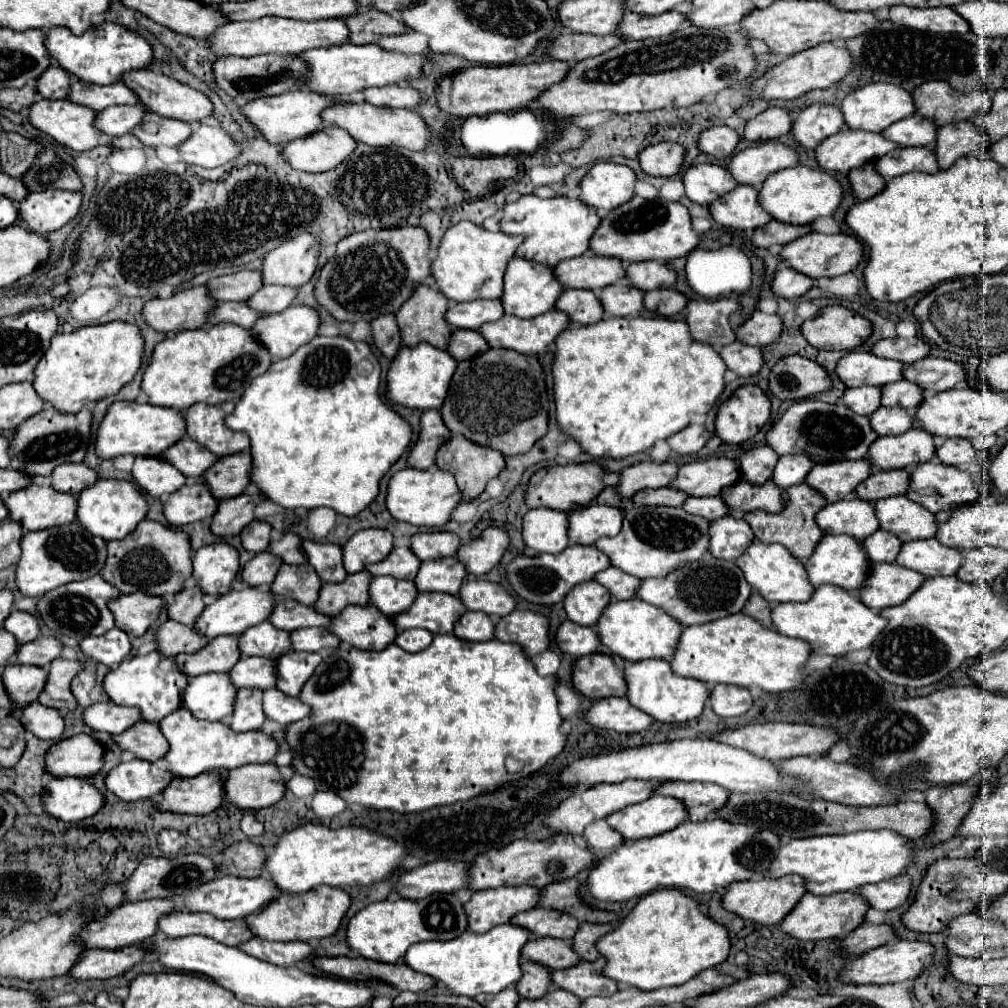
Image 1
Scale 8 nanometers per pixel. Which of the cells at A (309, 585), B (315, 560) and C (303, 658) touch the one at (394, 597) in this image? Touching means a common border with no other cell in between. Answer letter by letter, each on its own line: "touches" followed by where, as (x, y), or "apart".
A: apart
B: apart
C: apart

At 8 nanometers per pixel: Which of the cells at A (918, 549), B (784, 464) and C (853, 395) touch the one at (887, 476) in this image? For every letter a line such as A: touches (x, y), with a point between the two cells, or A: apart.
A: apart
B: apart
C: apart

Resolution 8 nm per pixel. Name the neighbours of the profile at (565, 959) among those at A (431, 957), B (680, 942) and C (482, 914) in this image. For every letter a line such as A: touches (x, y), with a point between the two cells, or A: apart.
A: touches (522, 947)
B: apart
C: apart

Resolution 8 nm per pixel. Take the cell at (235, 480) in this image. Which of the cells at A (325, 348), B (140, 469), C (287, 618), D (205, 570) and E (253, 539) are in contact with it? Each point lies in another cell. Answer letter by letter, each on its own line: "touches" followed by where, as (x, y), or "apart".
A: touches (252, 465)
B: apart
C: apart
D: apart
E: apart

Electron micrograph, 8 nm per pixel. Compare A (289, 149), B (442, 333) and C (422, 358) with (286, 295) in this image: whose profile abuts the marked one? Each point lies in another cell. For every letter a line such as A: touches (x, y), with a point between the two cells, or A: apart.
A: apart
B: apart
C: apart

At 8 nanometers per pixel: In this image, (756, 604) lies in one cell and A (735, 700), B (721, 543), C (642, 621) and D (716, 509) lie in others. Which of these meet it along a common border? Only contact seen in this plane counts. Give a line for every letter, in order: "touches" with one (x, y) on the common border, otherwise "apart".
A: apart
B: apart
C: apart
D: apart

